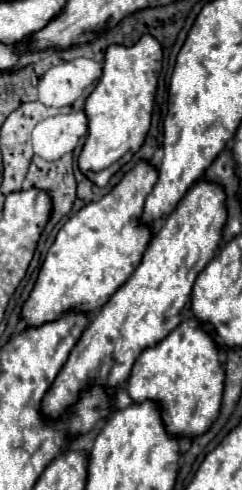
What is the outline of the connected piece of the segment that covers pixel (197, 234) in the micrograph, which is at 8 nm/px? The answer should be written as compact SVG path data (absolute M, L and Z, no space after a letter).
M208 179L196 181L180 199L176 209L166 217L162 229L152 237L138 269L92 317L92 323L82 333L64 369L56 377L52 391L44 397L44 415L60 415L64 407L70 407L76 401L84 383L98 381L118 389L128 379L136 357L182 323L190 311L194 281L206 263L214 259L222 243L224 225L224 187Z

